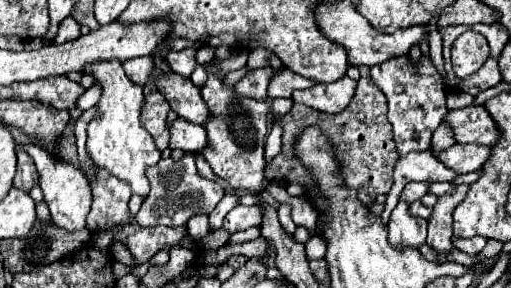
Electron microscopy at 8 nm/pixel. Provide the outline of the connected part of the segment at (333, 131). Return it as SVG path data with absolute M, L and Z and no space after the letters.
M364 65L358 67L361 79L357 81L357 93L353 97L353 101L347 105L345 111L337 113L337 115L325 115L313 109L307 109L305 105L293 105L293 109L281 119L283 125L283 149L281 153L267 165L265 169L265 179L287 185L291 181L303 181L307 179L305 169L301 167L301 163L297 163L297 159L289 153L293 153L293 143L295 137L299 135L299 131L303 131L309 125L319 125L321 131L333 141L335 145L335 153L337 159L341 163L341 175L347 183L347 187L357 189L357 197L361 203L369 205L375 201L375 197L379 193L387 193L393 185L393 165L399 157L397 149L395 149L395 141L393 141L393 133L391 133L391 125L387 121L387 101L385 95L381 93L381 89L377 89L377 85L371 81L370 68Z

